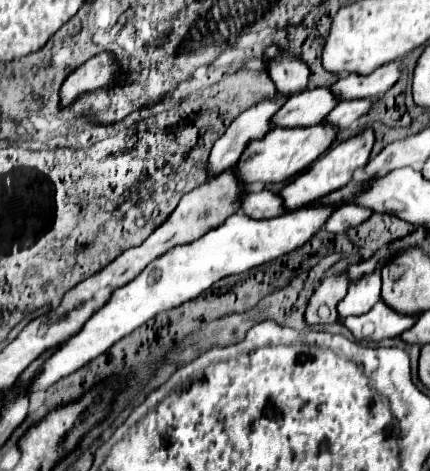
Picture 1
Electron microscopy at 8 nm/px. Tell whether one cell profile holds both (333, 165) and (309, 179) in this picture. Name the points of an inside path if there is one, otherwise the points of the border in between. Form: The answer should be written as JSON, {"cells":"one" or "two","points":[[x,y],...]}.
{"cells":"one","points":[[322,176]]}

